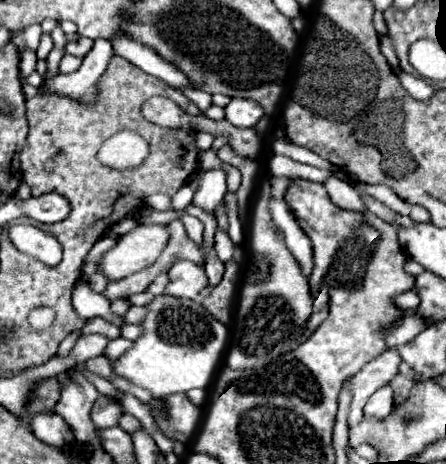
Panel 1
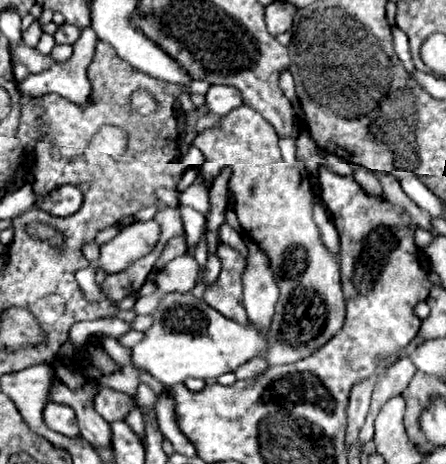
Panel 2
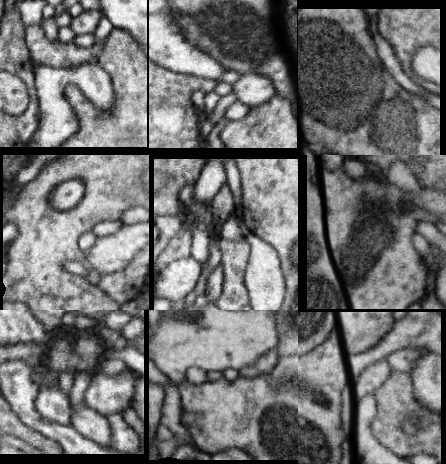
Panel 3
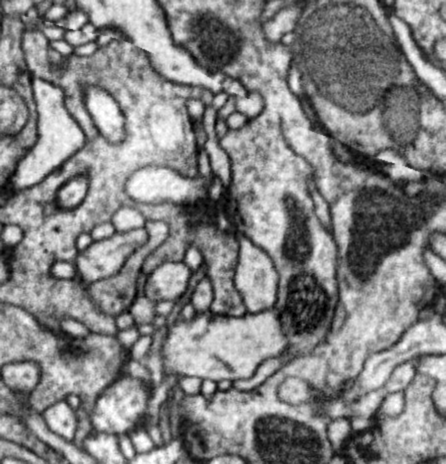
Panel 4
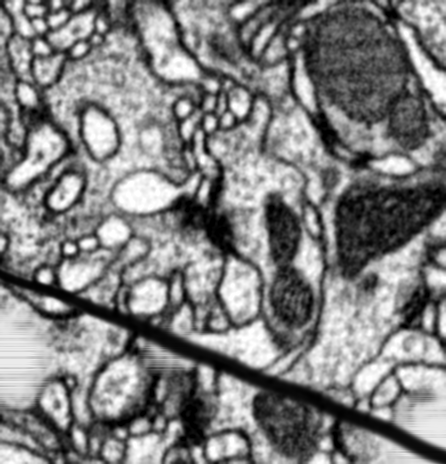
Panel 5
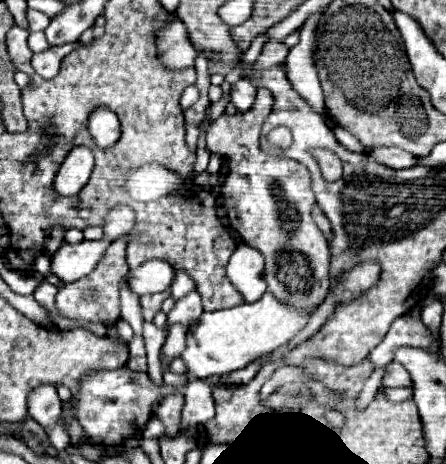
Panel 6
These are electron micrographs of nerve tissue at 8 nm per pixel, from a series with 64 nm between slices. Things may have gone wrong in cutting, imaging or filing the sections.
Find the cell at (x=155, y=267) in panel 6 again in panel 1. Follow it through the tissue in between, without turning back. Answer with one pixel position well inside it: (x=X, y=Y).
(x=186, y=281)

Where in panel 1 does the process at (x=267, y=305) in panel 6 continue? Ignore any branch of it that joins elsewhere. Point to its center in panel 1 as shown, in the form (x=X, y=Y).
(x=185, y=349)

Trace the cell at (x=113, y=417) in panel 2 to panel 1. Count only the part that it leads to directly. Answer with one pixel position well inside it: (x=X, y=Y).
(x=106, y=415)

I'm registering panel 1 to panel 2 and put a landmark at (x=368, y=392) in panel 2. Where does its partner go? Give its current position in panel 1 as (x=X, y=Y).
(x=353, y=382)

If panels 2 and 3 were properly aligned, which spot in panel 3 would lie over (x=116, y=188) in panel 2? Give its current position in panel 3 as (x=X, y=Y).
(x=117, y=186)

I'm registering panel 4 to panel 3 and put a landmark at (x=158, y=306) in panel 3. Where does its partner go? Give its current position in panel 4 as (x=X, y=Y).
(x=152, y=308)

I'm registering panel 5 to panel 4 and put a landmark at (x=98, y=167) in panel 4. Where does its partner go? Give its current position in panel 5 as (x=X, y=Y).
(x=84, y=175)

